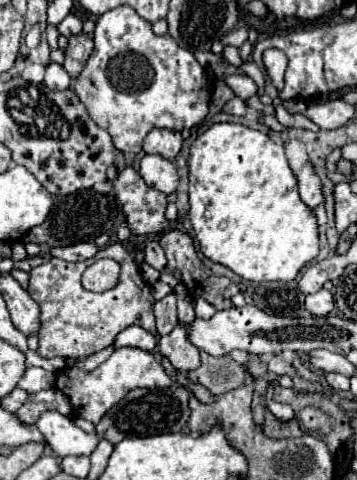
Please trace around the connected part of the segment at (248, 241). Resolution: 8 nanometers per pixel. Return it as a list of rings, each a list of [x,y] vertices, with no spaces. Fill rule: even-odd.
[[[219,122],[191,144],[189,202],[189,220],[201,252],[245,280],[289,282],[319,254],[317,218],[299,198],[285,150],[259,130]]]

